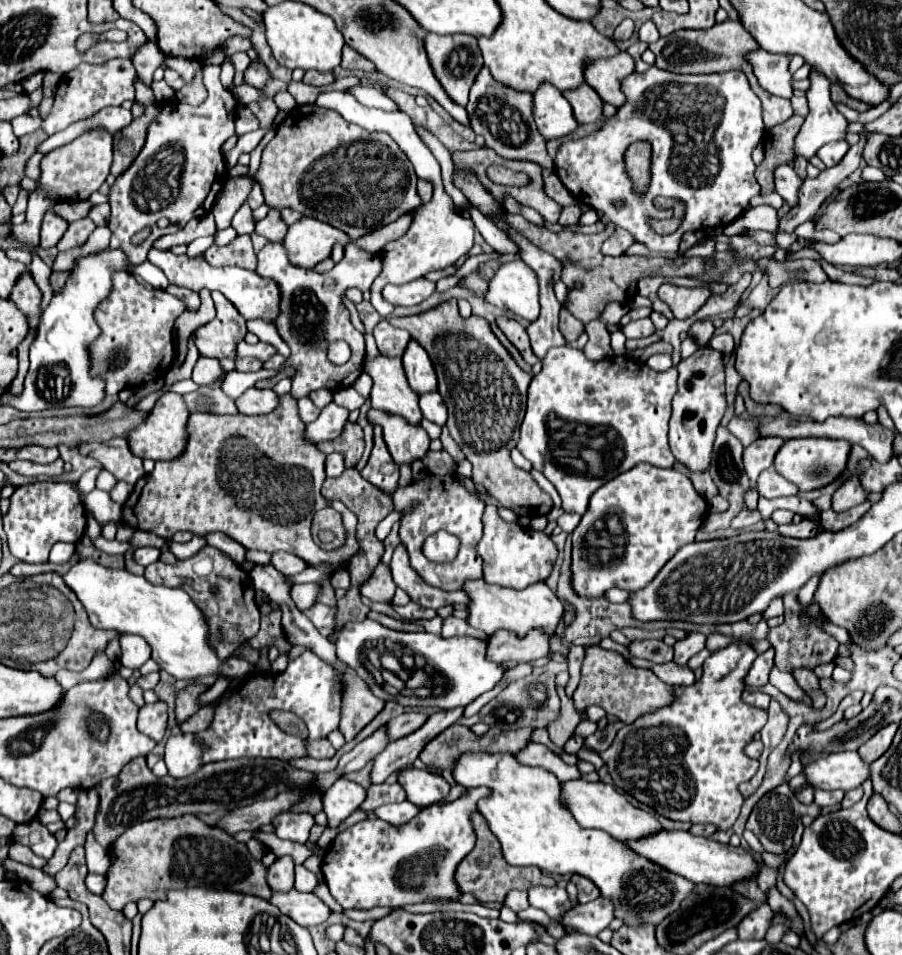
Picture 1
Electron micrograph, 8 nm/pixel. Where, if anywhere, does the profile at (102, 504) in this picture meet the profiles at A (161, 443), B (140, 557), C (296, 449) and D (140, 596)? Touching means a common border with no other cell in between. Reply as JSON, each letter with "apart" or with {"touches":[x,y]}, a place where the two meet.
{"A":"apart","B":"apart","C":{"touches":[121,514]},"D":"apart"}

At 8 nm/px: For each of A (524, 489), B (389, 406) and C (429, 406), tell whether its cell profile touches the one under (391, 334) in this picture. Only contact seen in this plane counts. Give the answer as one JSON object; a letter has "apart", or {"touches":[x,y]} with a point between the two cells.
{"A":{"touches":[399,328]},"B":{"touches":[390,356]},"C":"apart"}

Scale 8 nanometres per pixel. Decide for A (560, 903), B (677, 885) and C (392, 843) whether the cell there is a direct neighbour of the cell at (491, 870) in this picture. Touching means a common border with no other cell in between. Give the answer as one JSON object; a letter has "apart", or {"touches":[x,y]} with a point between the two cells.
{"A":{"touches":[540,883]},"B":{"touches":[501,849]},"C":{"touches":[468,854]}}

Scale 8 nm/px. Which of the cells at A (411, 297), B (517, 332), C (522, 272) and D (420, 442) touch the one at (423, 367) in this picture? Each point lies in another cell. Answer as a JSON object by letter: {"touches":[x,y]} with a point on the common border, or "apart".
{"A":"apart","B":"apart","C":"apart","D":"apart"}

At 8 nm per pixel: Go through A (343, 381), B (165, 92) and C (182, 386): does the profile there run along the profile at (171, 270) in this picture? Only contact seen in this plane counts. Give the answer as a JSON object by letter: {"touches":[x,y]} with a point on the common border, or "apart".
{"A":{"touches":[278,291]},"B":"apart","C":"apart"}

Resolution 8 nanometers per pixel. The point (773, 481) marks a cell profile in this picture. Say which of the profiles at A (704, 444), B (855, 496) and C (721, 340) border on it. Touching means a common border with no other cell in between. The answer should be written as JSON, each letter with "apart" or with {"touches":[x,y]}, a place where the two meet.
{"A":"apart","B":"apart","C":"apart"}

